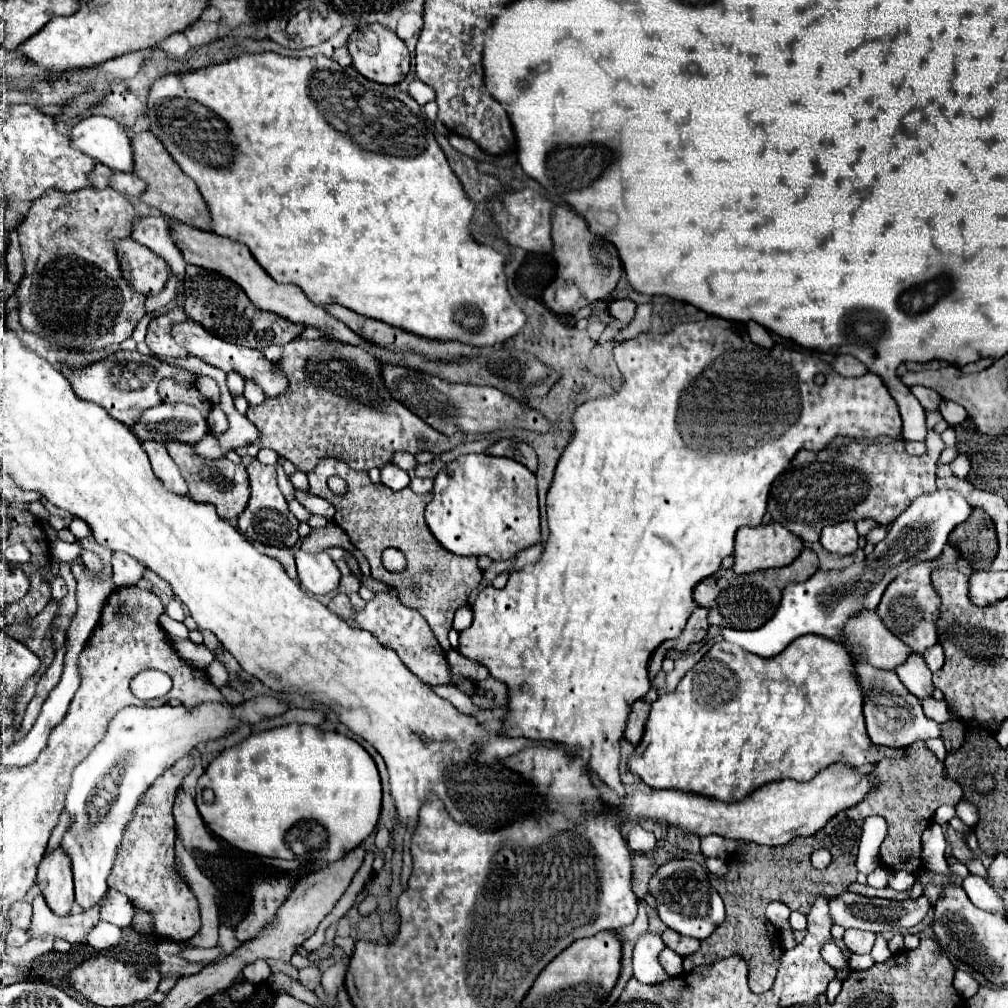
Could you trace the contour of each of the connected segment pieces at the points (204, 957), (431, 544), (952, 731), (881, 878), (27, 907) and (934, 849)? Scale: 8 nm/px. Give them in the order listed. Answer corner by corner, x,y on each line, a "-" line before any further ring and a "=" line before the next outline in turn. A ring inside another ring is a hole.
188,947
182,950
180,953
181,957
192,962
203,962
203,961
213,961
218,956
222,955
222,951
219,947
213,948
192,948
=
322,459
314,473
308,475
310,493
328,499
336,507
334,523
346,531
352,545
360,549
372,569
372,577
386,583
388,587
398,591
398,599
416,609
432,627
438,643
444,651
450,651
448,631
452,629
452,619
456,609
468,605
468,595
480,585
482,571
476,565
474,557
458,557
448,553
430,533
424,521
424,509
432,501
432,493
416,495
410,487
402,491
392,491
386,485
374,485
368,473
358,473
344,465
342,461
-
330,475
338,475
346,481
348,491
344,495
336,495
328,489
326,479
-
386,547
400,549
408,561
408,569
402,573
388,573
380,561
380,553
-
406,579
406,581
402,581
=
948,721
948,723
940,725
940,727
942,727
942,735
952,741
952,749
958,749
958,745
962,745
965,737
964,723
960,723
960,721
=
882,865
868,875
868,883
870,883
872,887
886,885
886,881
888,881
888,871
886,871
886,867
882,867
=
18,901
8,909
8,919
14,927
26,929
30,927
30,919
32,919
32,905
28,901
=
932,823
922,833
922,859
924,859
924,865
932,873
944,873
946,877
952,877
952,871
946,865
944,849
946,849
946,839
944,839
942,827
938,823

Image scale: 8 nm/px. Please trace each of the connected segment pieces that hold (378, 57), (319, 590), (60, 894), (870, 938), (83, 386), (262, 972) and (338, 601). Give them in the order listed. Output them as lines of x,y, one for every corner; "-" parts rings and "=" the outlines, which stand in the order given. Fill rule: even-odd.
370,23
364,29
358,27
350,37
348,37
348,51
352,55
352,67
364,75
370,81
382,83
382,85
396,85
400,83
408,69
410,69
410,53
398,35
380,23
=
298,549
296,565
298,565
298,577
302,587
314,595
330,593
340,583
340,571
324,551
304,553
302,549
=
62,847
46,851
38,867
36,879
48,907
56,915
68,915
74,903
74,885
72,885
72,865
70,857
=
848,929
844,933
844,945
850,949
850,953
870,953
874,947
876,935
870,931
860,931
860,929
=
122,349
114,351
112,355
108,355
102,361
96,361
88,367
82,367
82,369
64,367
62,373
72,383
74,391
80,399
102,405
112,419
116,419
128,427
134,421
138,421
142,409
160,405
162,399
158,397
156,387
162,379
172,377
172,379
192,379
194,381
194,375
182,367
168,365
152,355
142,355
138,351
122,351
=
258,959
258,961
248,963
242,973
244,973
244,977
246,977
250,983
258,985
258,983
264,983
264,981
270,977
270,967
268,967
266,961
=
338,595
338,597
334,597
334,599
330,601
330,607
332,607
332,611
334,611
334,613
338,613
338,615
344,615
346,619
350,617
352,605
350,605
350,599
348,599
346,595

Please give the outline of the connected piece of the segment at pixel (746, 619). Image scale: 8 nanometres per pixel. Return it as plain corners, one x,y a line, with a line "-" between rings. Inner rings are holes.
804,549
800,557
788,567
772,569
772,571
754,571
748,575
736,575
732,569
720,569
708,579
700,581
694,589
694,601
700,607
710,611
710,625
732,627
732,629
758,629
762,627
778,609
782,591
790,583
800,583
812,577
818,571
818,557
812,549

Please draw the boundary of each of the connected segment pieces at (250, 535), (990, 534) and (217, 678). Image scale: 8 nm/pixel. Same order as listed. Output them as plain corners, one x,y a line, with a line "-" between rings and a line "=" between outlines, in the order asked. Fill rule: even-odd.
254,459
246,469
248,469
248,475
250,475
252,495
250,495
246,509
238,517
238,531
248,541
258,541
258,543
272,545
272,547
294,547
300,539
300,535
298,535
300,521
290,513
286,499
276,485
276,467
264,465
258,459
=
974,509
970,517
950,533
950,543
960,549
962,557
976,571
988,569
998,553
994,523
982,509
=
212,661
206,667
206,673
208,673
210,681
214,681
214,685
218,685
218,687
224,687
228,683
228,671
220,661

